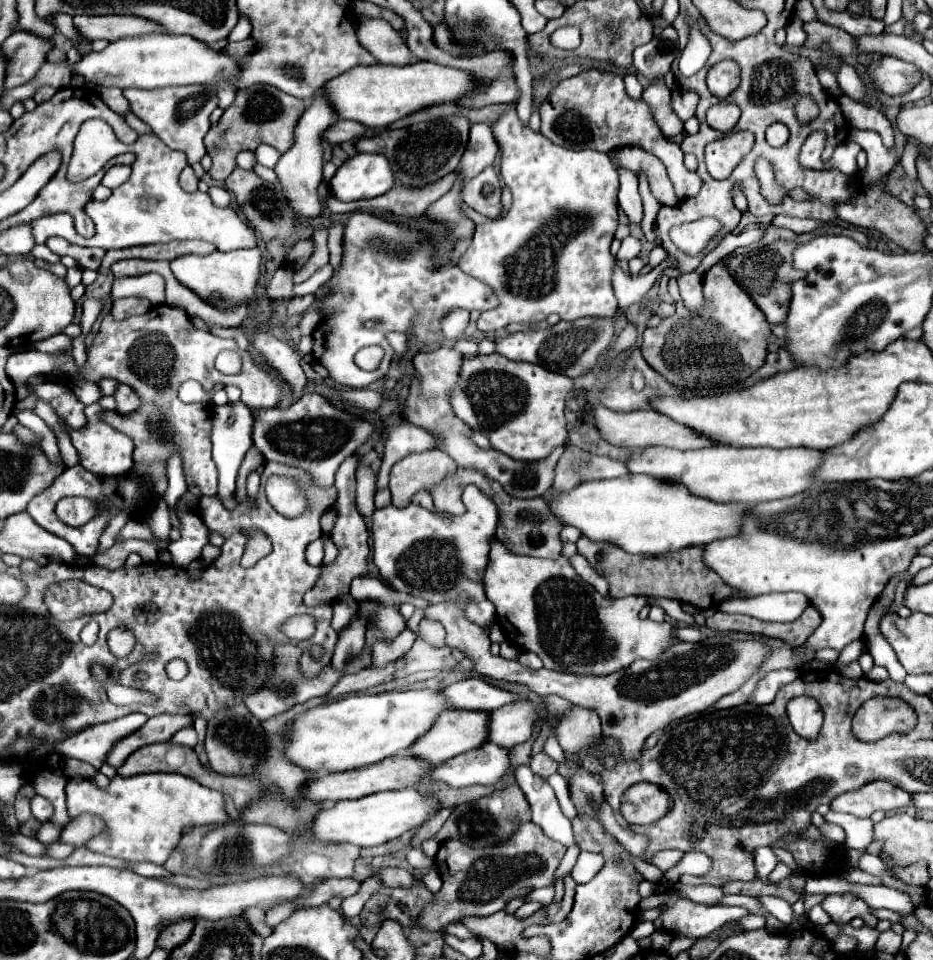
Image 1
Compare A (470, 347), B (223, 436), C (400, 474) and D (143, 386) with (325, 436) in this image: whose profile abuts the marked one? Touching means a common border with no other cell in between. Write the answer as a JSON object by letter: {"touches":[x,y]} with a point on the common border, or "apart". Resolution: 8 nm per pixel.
{"A":"apart","B":{"touches":[251,430]},"C":"apart","D":{"touches":[266,407]}}

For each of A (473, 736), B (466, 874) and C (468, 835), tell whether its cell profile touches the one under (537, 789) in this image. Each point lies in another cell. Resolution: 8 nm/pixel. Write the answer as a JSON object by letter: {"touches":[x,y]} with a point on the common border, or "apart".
{"A":"apart","B":{"touches":[547,834]},"C":{"touches":[526,800]}}

